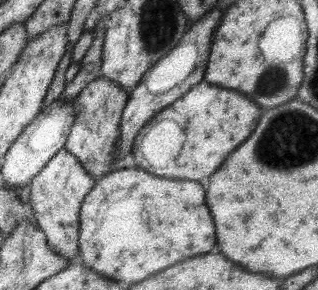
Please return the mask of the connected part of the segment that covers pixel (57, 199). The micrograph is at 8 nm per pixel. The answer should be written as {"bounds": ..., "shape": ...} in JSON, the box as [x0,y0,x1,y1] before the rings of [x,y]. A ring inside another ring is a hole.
{"bounds":[28,146,98,262],"shape":[[[64,146],[50,159],[50,162],[48,162],[43,170],[40,171],[30,183],[31,191],[28,204],[32,206],[38,224],[42,227],[42,230],[46,232],[50,247],[52,247],[56,253],[68,257],[72,262],[74,262],[72,258],[76,258],[76,256],[80,254],[80,225],[83,202],[87,199],[92,188],[96,186],[97,181],[98,180],[90,175],[90,171],[84,167],[84,163],[78,159],[78,156],[74,155],[68,147]]]}

